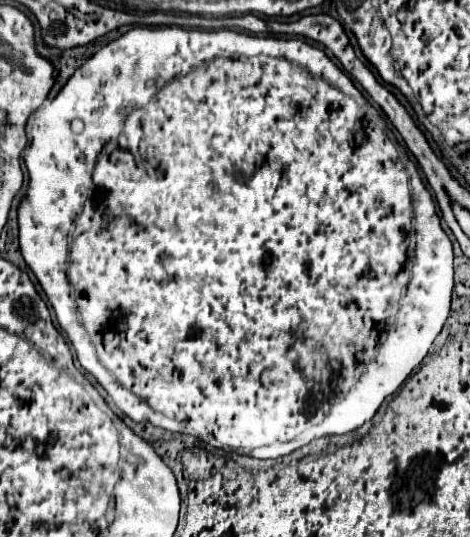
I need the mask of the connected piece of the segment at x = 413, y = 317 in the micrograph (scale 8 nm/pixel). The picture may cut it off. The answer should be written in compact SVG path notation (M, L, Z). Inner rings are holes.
M136 26L88 58L72 74L58 96L30 116L27 131L31 140L24 162L30 174L30 184L26 198L18 208L22 256L44 288L58 324L72 342L82 368L98 380L114 404L134 422L190 434L224 452L276 459L316 438L346 434L368 422L384 398L394 394L424 360L450 314L454 288L452 242L440 226L432 194L422 181L416 164L398 143L378 108L362 96L354 82L320 48L302 40L252 36L229 29ZM74 224L76 228L68 252L68 232Z

